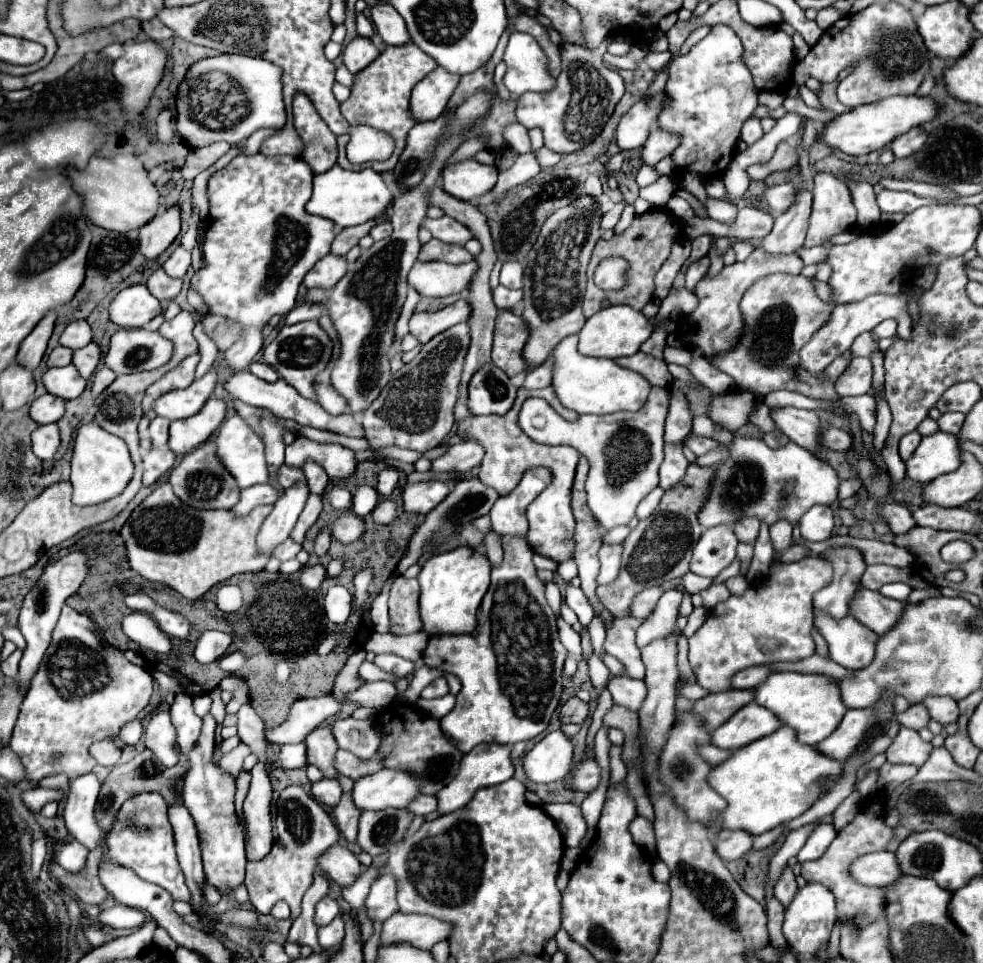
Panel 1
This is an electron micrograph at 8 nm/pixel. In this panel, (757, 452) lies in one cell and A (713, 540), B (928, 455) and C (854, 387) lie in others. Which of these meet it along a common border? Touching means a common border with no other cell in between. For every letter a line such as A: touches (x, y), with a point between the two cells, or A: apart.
A: touches (718, 524)
B: apart
C: apart

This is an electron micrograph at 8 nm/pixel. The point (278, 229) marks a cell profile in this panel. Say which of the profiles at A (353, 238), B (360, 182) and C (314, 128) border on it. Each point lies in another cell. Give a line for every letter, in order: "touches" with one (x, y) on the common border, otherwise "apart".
A: touches (332, 241)
B: touches (315, 214)
C: touches (307, 163)

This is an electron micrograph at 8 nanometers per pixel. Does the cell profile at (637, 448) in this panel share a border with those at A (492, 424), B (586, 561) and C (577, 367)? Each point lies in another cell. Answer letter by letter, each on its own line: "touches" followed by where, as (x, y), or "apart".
A: touches (558, 414)
B: touches (586, 495)
C: touches (620, 411)

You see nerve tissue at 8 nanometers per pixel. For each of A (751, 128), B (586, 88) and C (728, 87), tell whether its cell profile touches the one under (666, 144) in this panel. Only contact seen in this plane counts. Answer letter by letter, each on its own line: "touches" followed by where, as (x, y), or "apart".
A: apart
B: apart
C: touches (671, 135)

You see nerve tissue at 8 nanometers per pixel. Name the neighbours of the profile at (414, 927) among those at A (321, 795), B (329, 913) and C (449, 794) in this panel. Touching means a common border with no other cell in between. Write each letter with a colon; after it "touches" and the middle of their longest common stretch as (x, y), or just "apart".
A: apart
B: apart
C: apart

